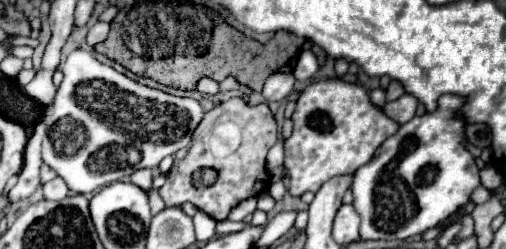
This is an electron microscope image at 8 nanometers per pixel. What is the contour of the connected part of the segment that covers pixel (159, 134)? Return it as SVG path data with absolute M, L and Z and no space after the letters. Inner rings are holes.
M80 48L66 58L62 74L64 78L58 86L54 104L44 118L48 132L42 142L42 160L68 184L74 194L92 194L102 186L130 176L134 170L158 166L164 156L176 154L188 146L194 128L204 116L200 102L142 86L114 68L100 64L92 54Z

